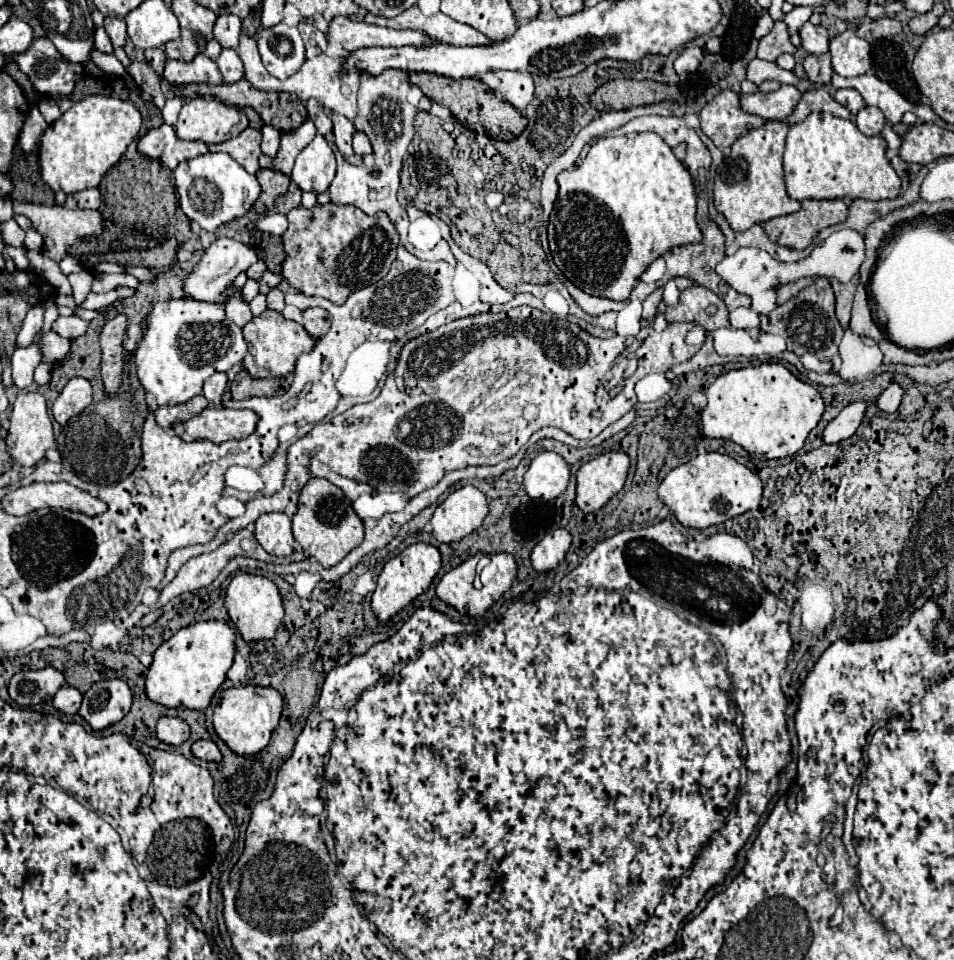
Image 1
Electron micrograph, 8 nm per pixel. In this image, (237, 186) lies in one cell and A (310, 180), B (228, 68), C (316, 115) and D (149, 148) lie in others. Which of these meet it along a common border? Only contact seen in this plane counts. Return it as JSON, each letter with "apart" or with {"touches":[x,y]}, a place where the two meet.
{"A":"apart","B":"apart","C":"apart","D":{"touches":[189,158]}}

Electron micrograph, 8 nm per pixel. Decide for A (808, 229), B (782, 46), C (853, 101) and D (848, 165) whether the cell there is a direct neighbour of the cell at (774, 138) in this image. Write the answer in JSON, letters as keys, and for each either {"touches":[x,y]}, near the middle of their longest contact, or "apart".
{"A":{"touches":[783,215]},"B":"apart","C":"apart","D":{"touches":[783,168]}}

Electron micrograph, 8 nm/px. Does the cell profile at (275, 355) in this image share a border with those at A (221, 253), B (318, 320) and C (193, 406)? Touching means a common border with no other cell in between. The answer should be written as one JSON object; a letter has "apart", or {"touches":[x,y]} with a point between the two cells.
{"A":"apart","B":{"touches":[307,332]},"C":"apart"}

